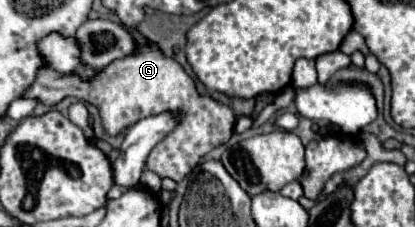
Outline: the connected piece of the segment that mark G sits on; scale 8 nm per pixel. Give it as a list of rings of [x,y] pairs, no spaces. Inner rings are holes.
[[[132,31],[130,35],[136,43],[136,53],[124,59],[116,59],[108,67],[98,69],[92,79],[84,81],[78,73],[58,73],[54,69],[44,67],[40,69],[36,83],[28,87],[24,97],[34,97],[46,105],[56,105],[60,99],[68,95],[80,101],[88,101],[100,109],[104,129],[110,135],[118,135],[132,123],[150,117],[152,113],[162,111],[178,113],[180,125],[164,141],[160,141],[158,147],[152,149],[146,167],[158,173],[160,177],[172,177],[176,181],[182,181],[198,163],[202,163],[202,159],[214,147],[230,139],[236,121],[234,111],[226,103],[200,95],[196,91],[194,79],[184,71],[184,67],[172,57],[166,57],[154,41],[144,37],[140,31]]]

